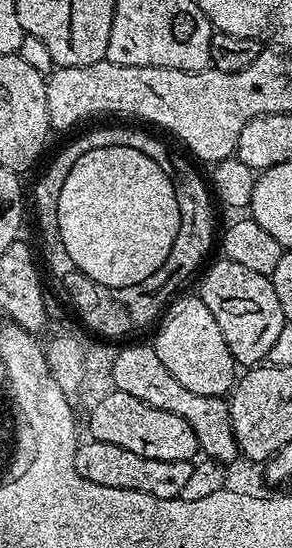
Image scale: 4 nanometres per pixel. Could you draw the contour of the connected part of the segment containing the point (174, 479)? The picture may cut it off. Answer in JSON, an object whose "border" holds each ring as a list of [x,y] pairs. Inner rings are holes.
{"border":[[[88,438],[86,442],[80,442],[75,448],[75,468],[83,477],[97,484],[137,489],[162,499],[182,496],[185,485],[189,485],[189,473],[193,466],[190,459],[138,455],[129,449],[121,449],[121,445],[109,445],[93,438]]]}

